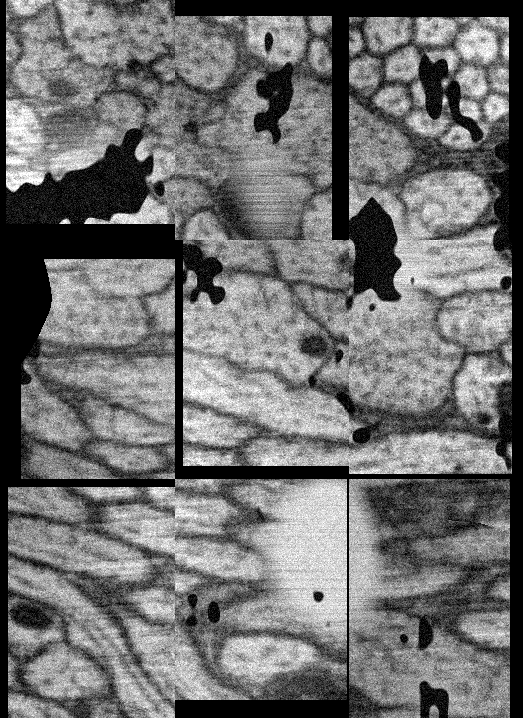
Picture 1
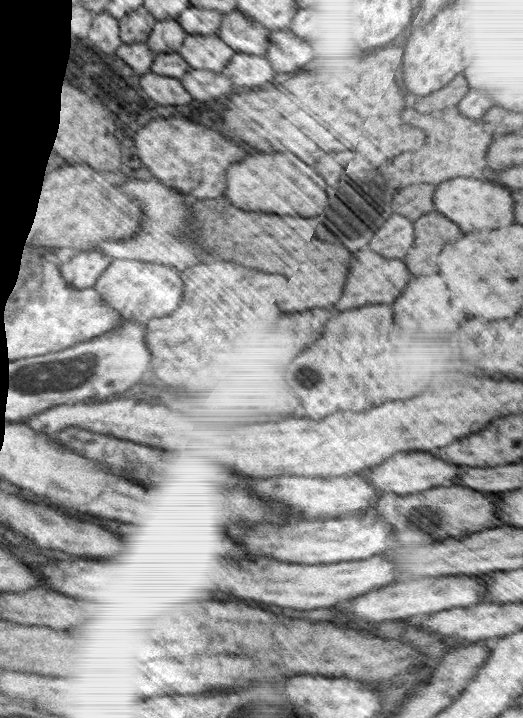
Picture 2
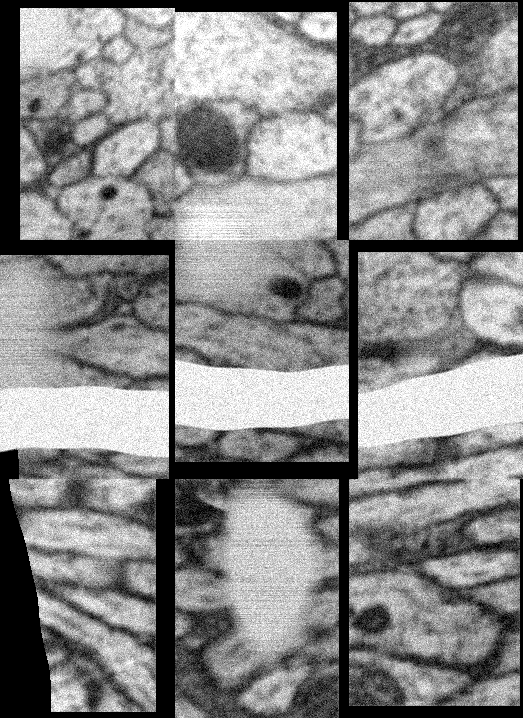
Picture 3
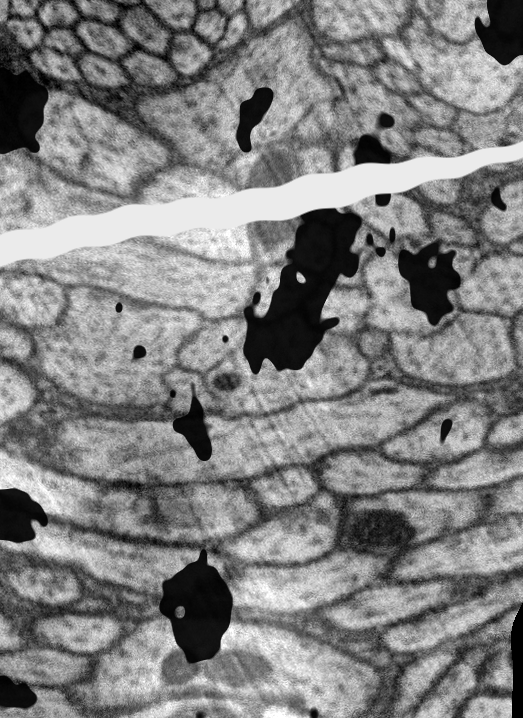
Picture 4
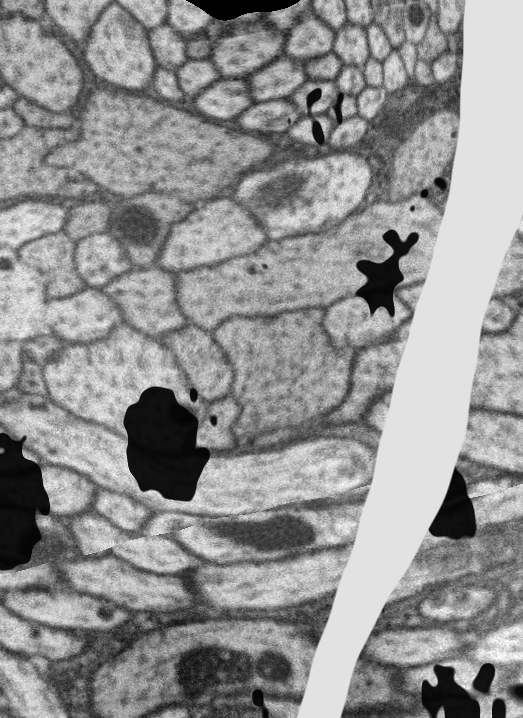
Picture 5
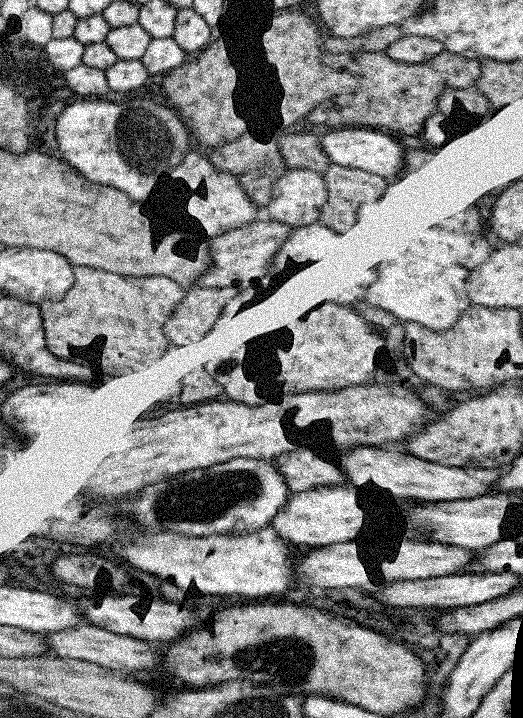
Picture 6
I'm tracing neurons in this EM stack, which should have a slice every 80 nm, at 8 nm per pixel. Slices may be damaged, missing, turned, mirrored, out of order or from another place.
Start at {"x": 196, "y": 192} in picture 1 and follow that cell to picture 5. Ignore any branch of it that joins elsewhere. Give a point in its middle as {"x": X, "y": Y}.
{"x": 87, "y": 220}

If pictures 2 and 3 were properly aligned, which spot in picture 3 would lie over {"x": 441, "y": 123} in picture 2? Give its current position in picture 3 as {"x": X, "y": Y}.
{"x": 149, "y": 62}

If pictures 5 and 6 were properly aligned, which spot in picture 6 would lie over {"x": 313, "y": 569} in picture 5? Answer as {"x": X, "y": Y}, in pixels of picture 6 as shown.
{"x": 163, "y": 548}

